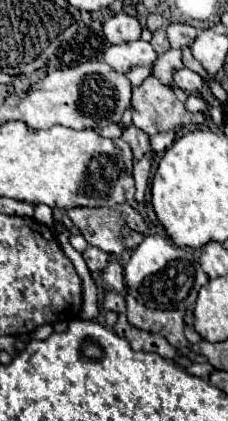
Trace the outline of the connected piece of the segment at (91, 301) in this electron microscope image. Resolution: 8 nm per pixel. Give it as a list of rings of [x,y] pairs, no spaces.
[[[63,225],[57,226],[58,231],[56,238],[60,243],[62,250],[72,261],[75,270],[82,280],[82,308],[79,317],[84,320],[91,320],[97,318],[99,315],[98,307],[98,287],[93,280],[91,273],[86,265],[82,255],[72,248],[68,238],[70,231]]]

